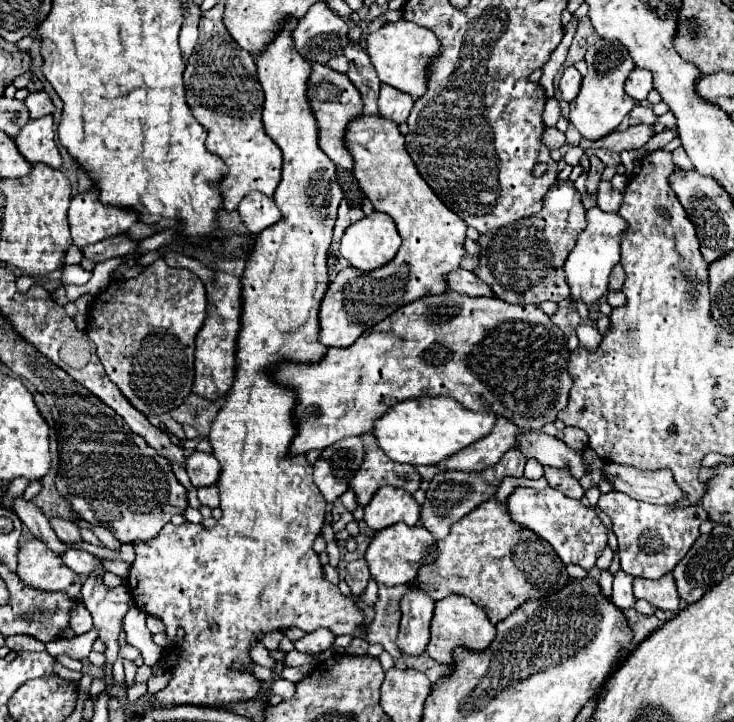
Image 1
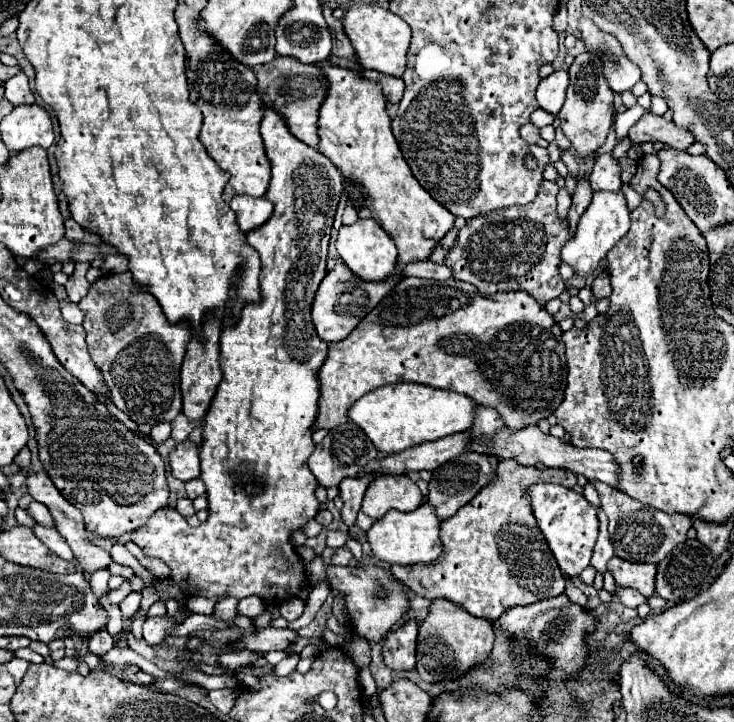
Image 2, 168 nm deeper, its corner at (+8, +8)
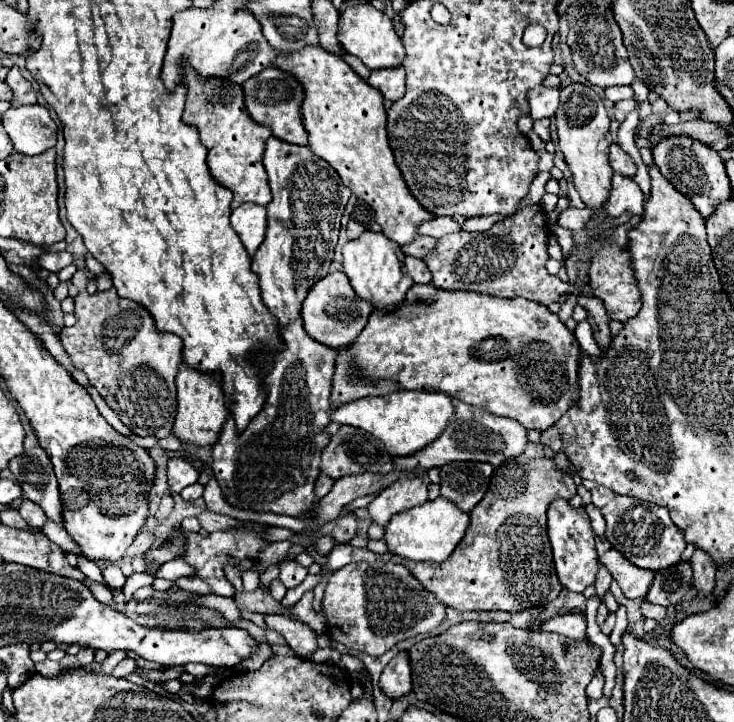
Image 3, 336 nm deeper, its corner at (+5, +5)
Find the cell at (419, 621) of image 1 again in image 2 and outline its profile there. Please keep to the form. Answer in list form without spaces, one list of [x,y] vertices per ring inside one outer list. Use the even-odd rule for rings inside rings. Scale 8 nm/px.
[[[411,620],[383,640],[383,660],[391,670],[413,670],[415,668],[415,640],[417,622]]]

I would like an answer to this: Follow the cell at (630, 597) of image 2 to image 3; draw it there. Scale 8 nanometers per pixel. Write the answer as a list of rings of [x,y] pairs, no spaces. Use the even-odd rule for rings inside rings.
[[[646,599],[642,601],[640,609],[642,609],[642,615],[644,615],[644,617],[652,617],[652,619],[656,619],[656,621],[662,621],[662,619],[666,617],[666,609],[664,609],[664,607],[654,605],[654,603],[648,603]]]

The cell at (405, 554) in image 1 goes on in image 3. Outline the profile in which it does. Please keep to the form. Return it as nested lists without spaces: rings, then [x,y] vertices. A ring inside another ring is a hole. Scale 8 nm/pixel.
[[[434,499],[426,501],[424,505],[418,505],[406,513],[398,513],[390,519],[386,525],[384,541],[390,549],[390,553],[412,559],[412,561],[432,561],[442,563],[450,557],[450,553],[456,549],[460,539],[464,537],[468,527],[468,513],[460,511],[452,501],[448,499]]]

